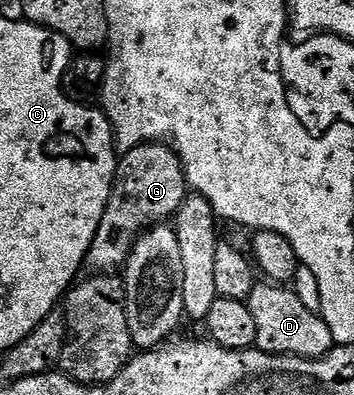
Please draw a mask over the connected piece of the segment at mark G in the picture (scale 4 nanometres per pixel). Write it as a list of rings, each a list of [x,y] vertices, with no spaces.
[[[166,142],[141,144],[118,156],[118,169],[114,171],[114,185],[110,187],[110,197],[104,210],[104,218],[100,218],[100,226],[96,230],[96,238],[86,255],[85,267],[94,274],[110,274],[121,269],[130,257],[135,240],[148,228],[153,228],[169,221],[182,203],[186,201],[188,185],[182,173],[182,163],[174,153],[173,147]]]

